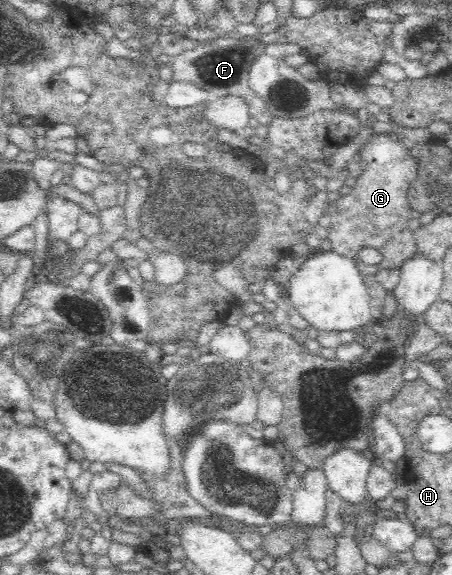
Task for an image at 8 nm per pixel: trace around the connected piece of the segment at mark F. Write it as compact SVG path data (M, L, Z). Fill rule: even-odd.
M232 37L210 38L193 49L184 51L167 60L174 71L174 81L188 82L205 89L214 97L234 96L240 98L249 117L254 117L261 126L268 127L274 117L270 117L266 110L266 102L258 97L249 86L249 73L252 65L265 54L265 43L260 39L246 37L246 39L232 39Z

